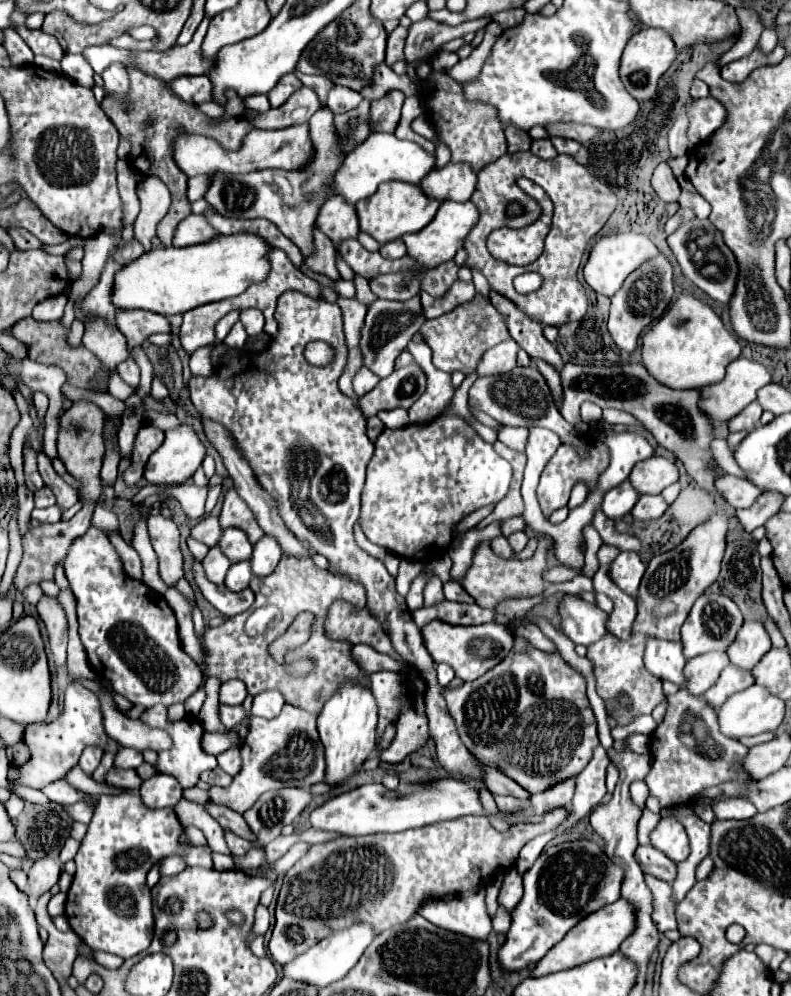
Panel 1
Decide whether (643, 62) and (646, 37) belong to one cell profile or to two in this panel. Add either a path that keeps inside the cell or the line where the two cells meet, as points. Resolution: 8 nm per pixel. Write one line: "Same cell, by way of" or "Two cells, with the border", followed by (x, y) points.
Same cell, by way of (651, 49)

